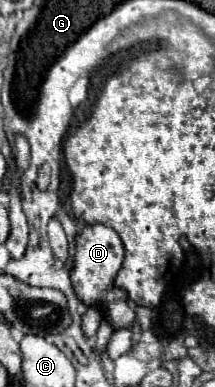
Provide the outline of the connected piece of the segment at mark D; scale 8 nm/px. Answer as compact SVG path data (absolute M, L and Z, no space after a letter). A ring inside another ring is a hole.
M92 223L84 225L82 231L76 235L74 243L74 263L70 269L70 281L74 287L76 297L86 305L86 307L98 307L102 309L106 321L112 325L112 329L132 329L136 313L134 305L128 305L128 293L124 289L114 289L114 277L120 271L124 261L124 243L118 237L118 233L102 223Z

